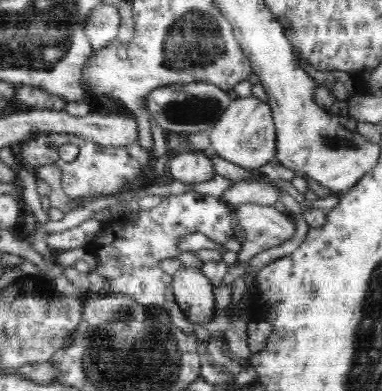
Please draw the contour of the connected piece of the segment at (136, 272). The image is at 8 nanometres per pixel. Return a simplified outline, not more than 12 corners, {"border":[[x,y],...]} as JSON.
{"border":[[195,191],[164,197],[135,222],[113,219],[89,245],[98,296],[157,305],[193,332],[159,262],[200,232],[232,236],[229,204]]}

